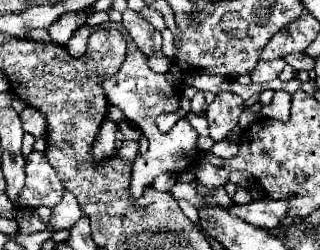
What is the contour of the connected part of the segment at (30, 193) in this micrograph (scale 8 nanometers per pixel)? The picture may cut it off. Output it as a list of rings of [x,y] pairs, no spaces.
[[[30,152],[26,156],[26,184],[18,196],[18,208],[54,208],[62,200],[64,186],[50,166],[44,152]]]

